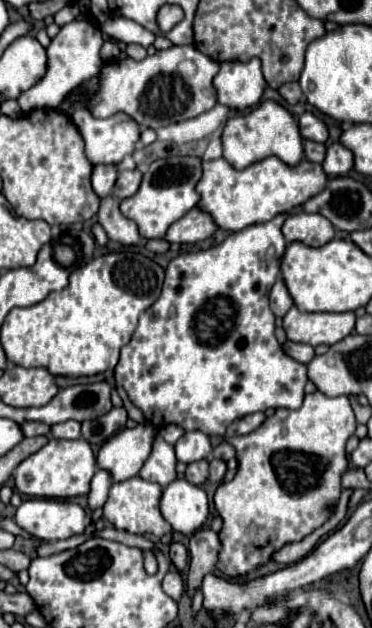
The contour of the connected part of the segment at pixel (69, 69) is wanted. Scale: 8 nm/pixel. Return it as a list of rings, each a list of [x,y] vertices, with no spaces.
[[[93,18],[89,22],[69,22],[65,24],[59,34],[51,40],[47,46],[47,74],[41,82],[37,82],[33,88],[29,88],[21,98],[17,100],[23,112],[29,112],[33,108],[59,108],[59,104],[69,96],[71,90],[75,90],[81,82],[89,80],[101,70],[101,56],[99,48],[103,44],[101,30]]]

